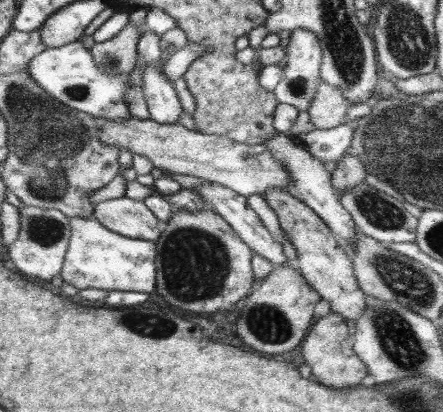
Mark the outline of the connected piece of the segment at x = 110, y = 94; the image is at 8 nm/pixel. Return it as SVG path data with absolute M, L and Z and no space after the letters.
M80 40L62 47L47 48L46 51L29 60L28 71L39 88L43 88L51 97L77 111L82 111L96 118L120 122L131 118L124 100L129 91L129 74L109 76L93 62L91 49L85 49Z

